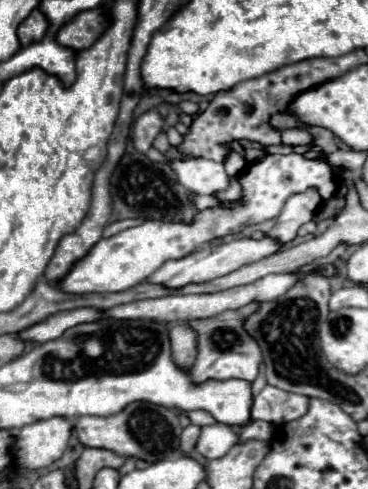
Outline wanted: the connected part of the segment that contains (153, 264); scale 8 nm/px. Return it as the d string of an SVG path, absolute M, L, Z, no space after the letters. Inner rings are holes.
M297 153L267 155L265 161L259 161L243 171L241 185L243 185L241 207L223 205L215 209L205 209L195 217L191 225L169 221L143 221L141 225L125 229L113 237L99 239L99 243L95 243L89 249L89 253L83 259L79 259L63 279L59 279L57 287L65 293L75 295L127 291L137 283L145 281L165 261L181 259L191 251L195 251L197 247L207 245L213 237L239 233L245 225L275 219L281 213L285 199L293 193L317 187L323 199L331 199L333 193L337 191L337 179L333 177L329 165L321 161L309 161Z

